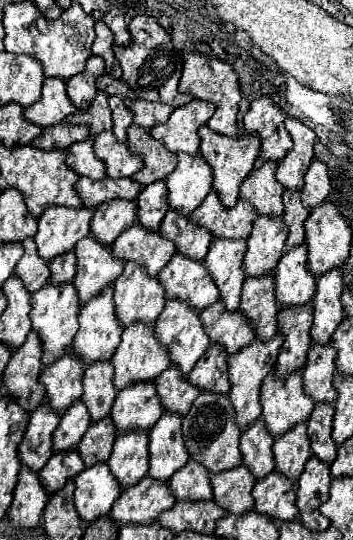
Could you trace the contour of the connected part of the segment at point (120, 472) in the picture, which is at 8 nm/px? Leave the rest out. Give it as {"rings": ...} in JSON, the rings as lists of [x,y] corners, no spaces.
{"rings":[[[129,430],[117,434],[113,452],[107,460],[121,488],[129,488],[139,482],[149,470],[149,432],[147,430]]]}

